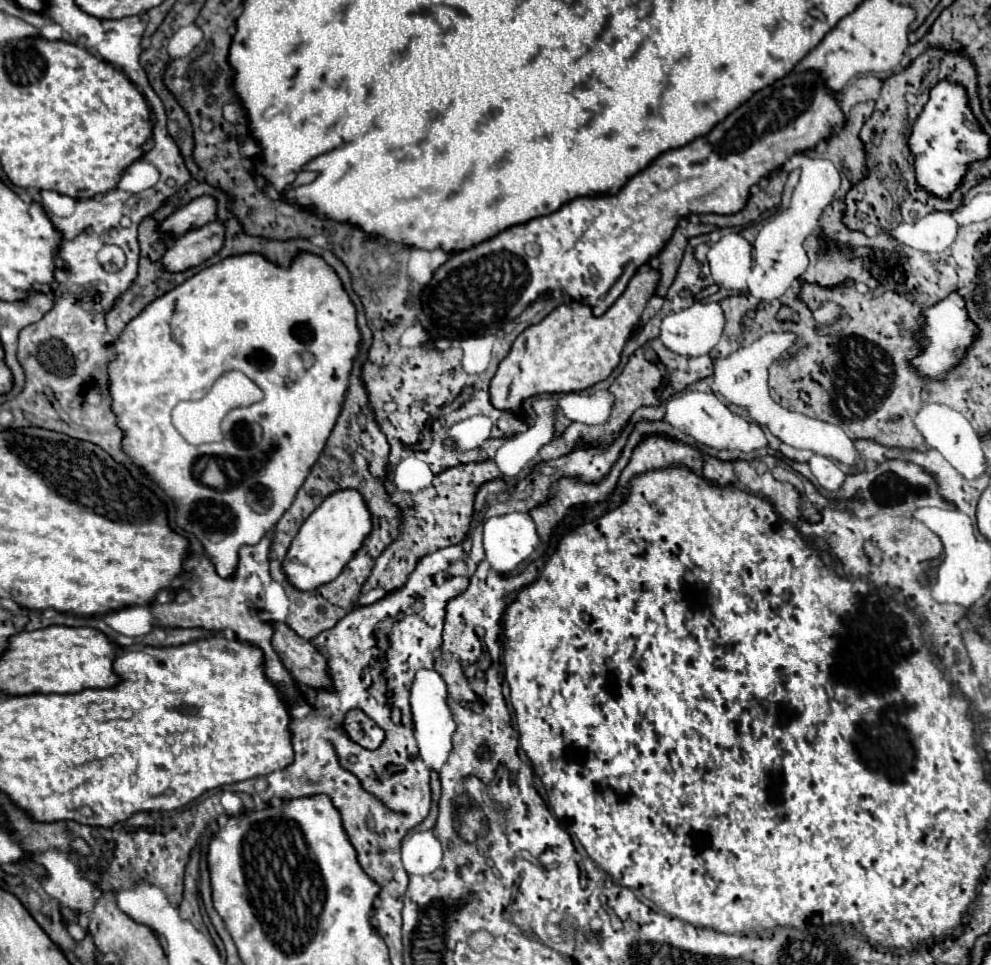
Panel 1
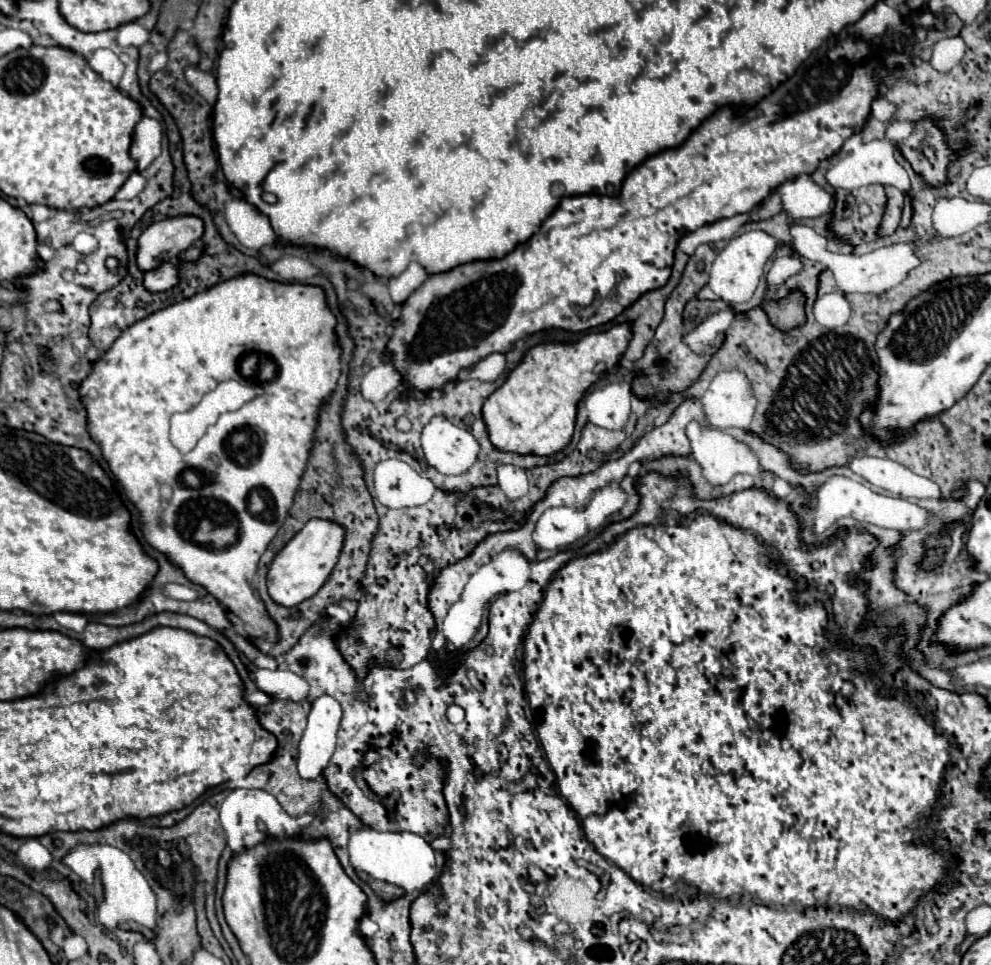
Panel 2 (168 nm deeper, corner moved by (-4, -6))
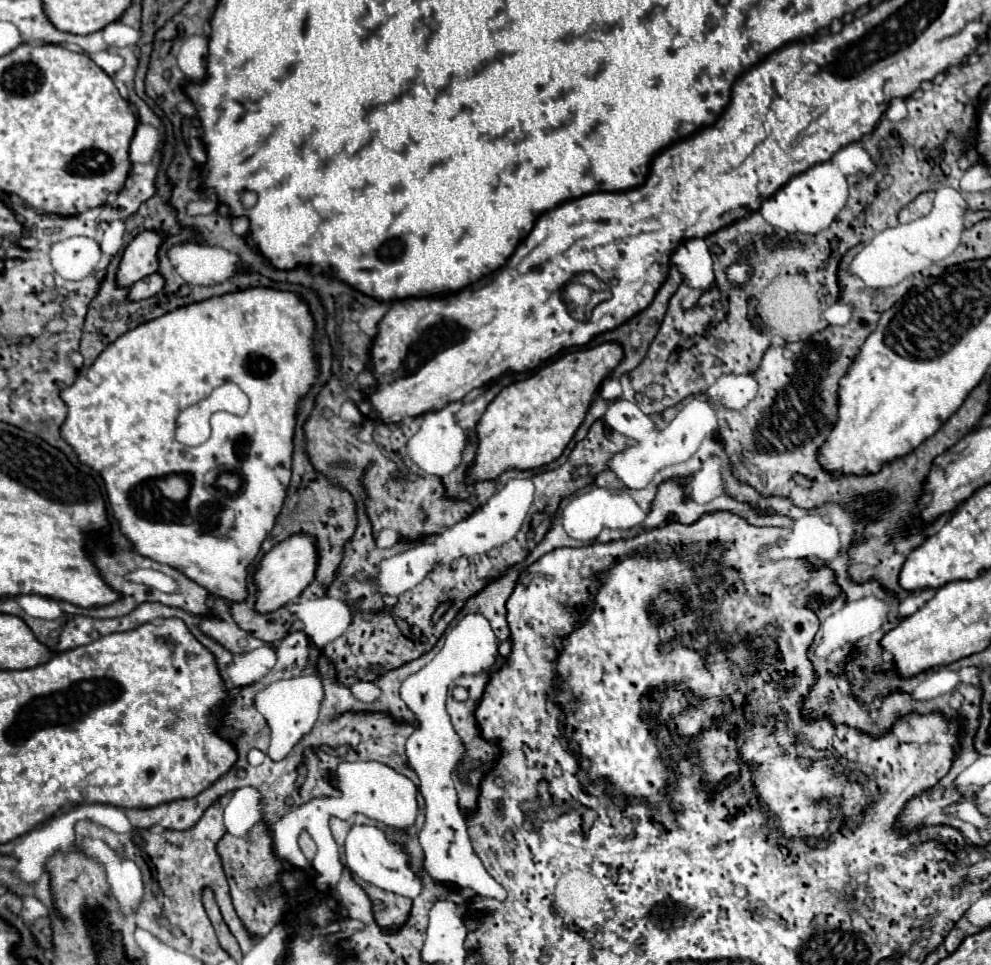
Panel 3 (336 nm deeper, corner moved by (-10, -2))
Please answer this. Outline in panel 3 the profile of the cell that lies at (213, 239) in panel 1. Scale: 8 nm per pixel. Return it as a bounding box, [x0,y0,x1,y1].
[128,272,164,300]

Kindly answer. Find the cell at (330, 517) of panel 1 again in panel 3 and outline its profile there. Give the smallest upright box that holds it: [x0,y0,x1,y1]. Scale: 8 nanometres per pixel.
[256,536,320,614]

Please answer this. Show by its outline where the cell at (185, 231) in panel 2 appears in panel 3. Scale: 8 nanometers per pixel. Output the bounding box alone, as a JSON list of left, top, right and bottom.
[118,230,166,286]

